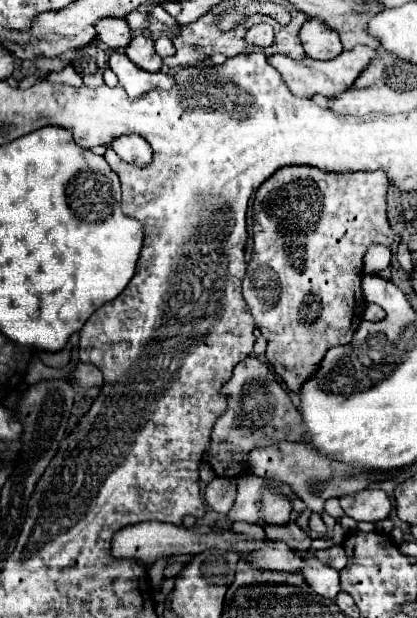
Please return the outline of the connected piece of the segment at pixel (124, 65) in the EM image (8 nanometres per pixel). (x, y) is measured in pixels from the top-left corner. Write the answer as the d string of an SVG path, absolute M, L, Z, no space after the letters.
M115 51L109 57L109 67L119 79L119 85L127 91L129 99L139 99L141 95L149 93L151 89L168 90L175 85L175 79L171 75L161 75L161 73L147 73L141 71L139 67L133 67L133 63L127 59L127 55Z

